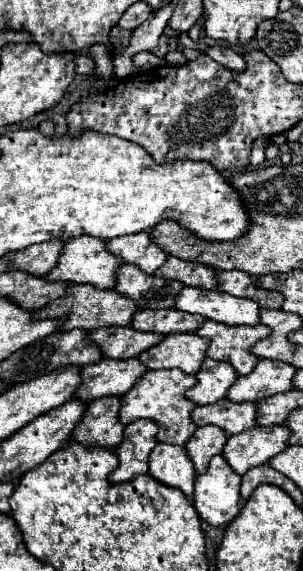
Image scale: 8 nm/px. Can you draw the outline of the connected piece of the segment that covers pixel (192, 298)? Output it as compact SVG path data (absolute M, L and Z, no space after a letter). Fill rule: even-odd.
M185 287L175 307L227 325L257 325L261 309L253 299L241 299L225 295L225 291L205 291L199 287Z

